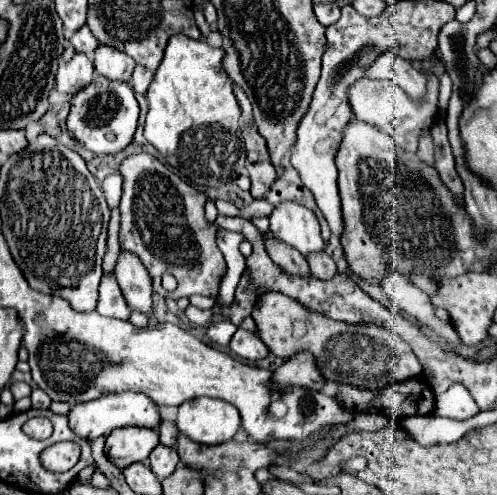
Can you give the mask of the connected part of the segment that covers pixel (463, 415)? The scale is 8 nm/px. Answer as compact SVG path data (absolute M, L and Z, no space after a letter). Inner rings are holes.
M454 384L444 394L436 396L434 412L438 416L448 416L452 420L467 420L478 414L480 408L464 386Z

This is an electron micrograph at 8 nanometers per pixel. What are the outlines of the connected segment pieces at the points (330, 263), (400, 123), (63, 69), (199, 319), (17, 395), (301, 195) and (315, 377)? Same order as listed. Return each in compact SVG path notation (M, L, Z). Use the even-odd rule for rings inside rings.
M326 252L312 254L308 264L310 264L310 272L312 272L314 278L332 280L332 276L336 276L336 264L334 264L334 260Z
M427 76L427 100L422 99L418 102L412 102L408 96L404 96L404 90L388 80L372 80L372 78L362 78L358 80L348 96L350 104L354 110L354 116L360 122L366 124L376 124L382 132L386 132L396 146L400 146L406 152L416 152L418 146L418 136L422 130L432 128L435 117L439 112L438 92L440 82L435 76Z
M76 52L70 62L60 64L60 68L58 68L58 74L56 74L58 92L72 96L80 88L88 86L92 82L92 76L94 76L92 60L88 56L84 56L82 52Z
M190 304L186 308L185 314L191 323L204 326L211 320L212 310L201 310Z
M14 382L14 384L10 386L10 392L12 392L14 400L17 401L30 396L32 388L29 384L26 384L26 382Z
M286 166L284 168L284 174L274 182L274 186L270 188L270 192L266 194L266 200L276 206L276 204L282 204L284 200L298 200L298 204L304 204L306 208L310 208L320 226L322 226L322 238L328 240L330 238L330 228L328 228L328 222L324 220L324 214L320 212L320 208L316 206L316 200L312 196L312 192L308 192L308 188L304 188L302 180L300 180L300 174L296 172L296 168L292 166Z
M298 352L290 360L286 360L274 372L274 384L278 386L304 386L312 390L322 390L326 380L320 376L316 368L316 360L310 352Z

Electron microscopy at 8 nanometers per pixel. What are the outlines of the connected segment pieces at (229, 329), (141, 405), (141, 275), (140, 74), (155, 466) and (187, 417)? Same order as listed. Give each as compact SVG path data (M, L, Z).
M216 322L216 324L210 324L208 338L220 346L228 346L228 342L236 330L238 330L238 326L234 326L232 322Z
M120 392L120 394L106 394L92 402L76 404L68 412L68 422L70 422L72 432L76 432L78 436L82 436L86 440L92 440L98 436L108 436L112 430L122 428L122 426L140 426L140 428L158 430L162 416L160 416L160 408L156 404L152 404L152 400L148 400L148 396L136 394L136 392Z
M120 252L118 262L116 262L116 278L122 288L122 294L126 298L126 304L132 310L138 310L146 314L148 318L154 316L152 310L152 280L146 272L146 268L140 264L138 256Z
M136 66L134 68L134 76L132 76L134 90L142 90L142 94L146 96L146 90L148 90L148 84L152 82L152 76L154 76L152 70L148 70L144 66Z
M158 444L156 450L152 450L150 458L148 458L148 464L150 464L150 470L160 478L168 478L180 464L180 458L178 458L178 452L176 448L168 448L168 446L162 446Z
M194 398L178 408L176 426L184 436L200 444L222 444L238 432L240 414L236 406L224 400Z

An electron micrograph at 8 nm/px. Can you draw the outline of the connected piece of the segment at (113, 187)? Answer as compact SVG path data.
M112 174L104 180L104 196L110 208L118 206L120 202L120 192L122 192L122 176L120 174Z

